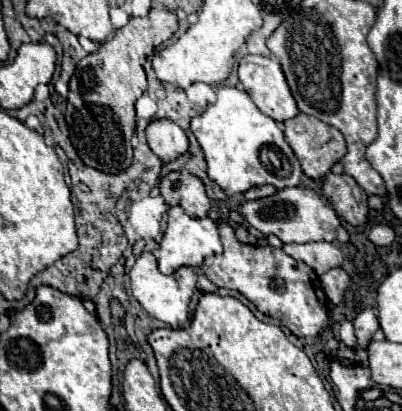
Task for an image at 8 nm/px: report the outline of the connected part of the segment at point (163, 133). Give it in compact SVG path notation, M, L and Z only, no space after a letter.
M153 120L149 122L147 130L147 144L149 148L163 160L163 162L171 162L177 160L181 154L187 152L189 148L189 140L185 136L185 132L181 130L179 124L175 124L173 120Z

